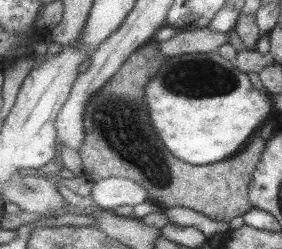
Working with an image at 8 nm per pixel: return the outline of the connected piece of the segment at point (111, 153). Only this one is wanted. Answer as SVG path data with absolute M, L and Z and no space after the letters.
M145 44L138 47L123 65L111 76L100 90L95 90L94 94L84 105L83 143L78 149L82 159L83 171L86 179L92 182L101 181L107 177L125 177L136 181L148 191L148 196L153 202L168 207L186 207L206 214L209 219L215 221L230 222L233 217L242 216L254 205L250 202L249 188L252 182L253 172L261 159L262 150L265 143L259 132L253 137L250 144L243 151L227 160L219 161L207 165L191 165L175 157L157 137L157 132L151 119L149 119L149 108L146 100L146 85L157 75L161 66L168 59L161 53L157 44Z

